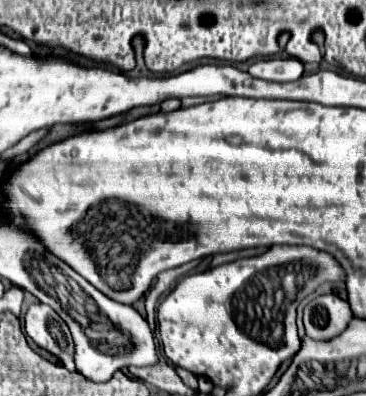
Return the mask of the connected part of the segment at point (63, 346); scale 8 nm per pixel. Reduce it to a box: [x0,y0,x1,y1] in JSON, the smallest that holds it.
[25,303,76,371]

